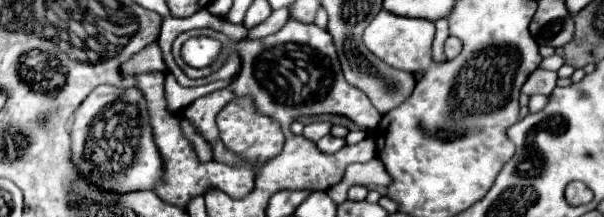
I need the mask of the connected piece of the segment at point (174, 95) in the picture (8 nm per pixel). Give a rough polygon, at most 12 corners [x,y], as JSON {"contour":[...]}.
{"contour":[[167,72],[169,110],[181,114],[197,98],[227,82],[185,88]]}

